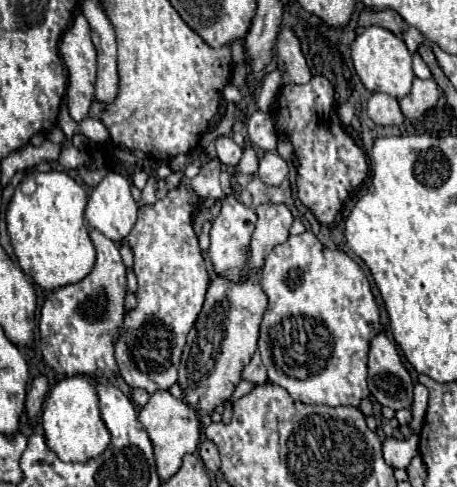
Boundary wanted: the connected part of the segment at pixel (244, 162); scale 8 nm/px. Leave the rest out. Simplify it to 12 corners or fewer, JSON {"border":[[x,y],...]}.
{"border":[[245,147],[237,165],[239,173],[255,173],[259,169],[259,153]]}

